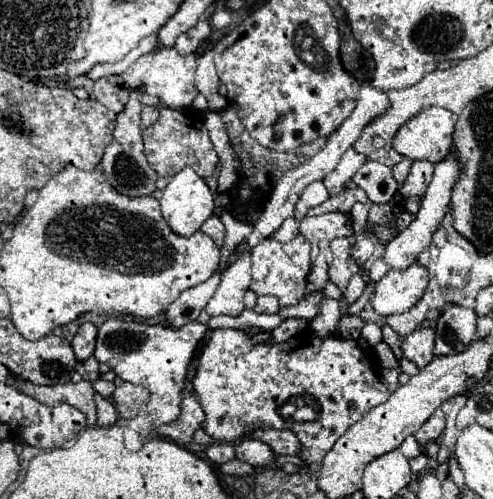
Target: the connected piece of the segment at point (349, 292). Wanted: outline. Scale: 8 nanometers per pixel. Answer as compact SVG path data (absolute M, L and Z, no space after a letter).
M355 273L353 279L349 281L347 289L345 289L345 299L347 299L347 303L353 303L353 301L363 293L363 287L365 287L365 281L361 279L359 273Z

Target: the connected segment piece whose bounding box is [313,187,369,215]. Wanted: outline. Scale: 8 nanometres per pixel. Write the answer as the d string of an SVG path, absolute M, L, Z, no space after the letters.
M359 187L343 190L341 193L330 197L323 204L313 209L317 211L315 215L322 215L323 213L335 211L346 213L350 212L357 202L364 204L369 203L366 193Z

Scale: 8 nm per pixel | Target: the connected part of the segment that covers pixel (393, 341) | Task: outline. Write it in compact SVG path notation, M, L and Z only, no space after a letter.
M385 325L382 328L382 332L383 341L391 347L396 359L400 361L403 357L403 352L401 349L401 341L398 335L394 333L394 331L388 325Z

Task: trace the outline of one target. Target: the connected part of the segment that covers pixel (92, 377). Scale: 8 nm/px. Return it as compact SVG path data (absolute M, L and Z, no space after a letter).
M89 357L89 359L83 363L83 367L85 367L85 373L87 373L87 379L89 379L89 381L97 381L97 379L101 377L99 361L97 361L95 357Z

